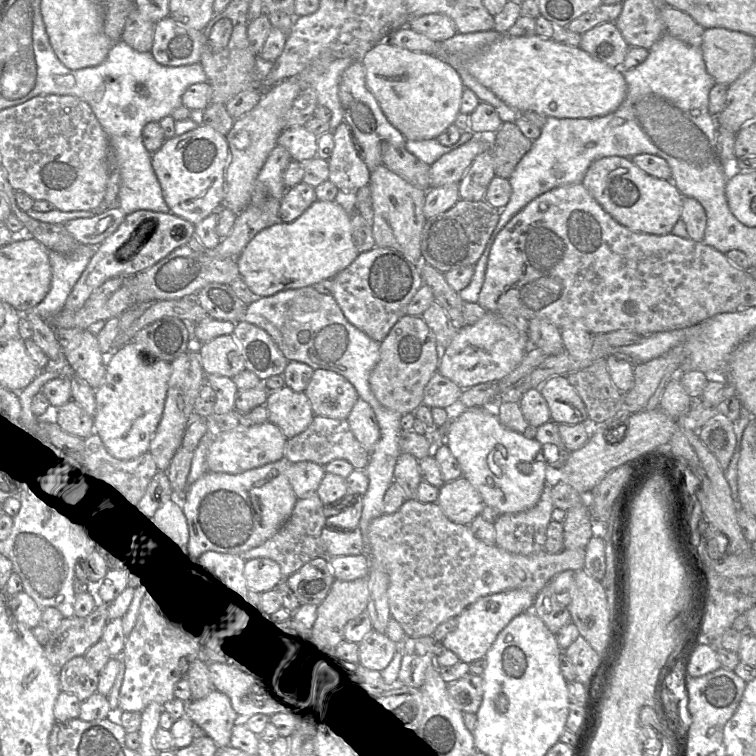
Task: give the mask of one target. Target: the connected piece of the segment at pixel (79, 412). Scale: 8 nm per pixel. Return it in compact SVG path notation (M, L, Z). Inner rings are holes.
M74 400L56 409L56 423L66 433L83 440L94 433L93 417Z

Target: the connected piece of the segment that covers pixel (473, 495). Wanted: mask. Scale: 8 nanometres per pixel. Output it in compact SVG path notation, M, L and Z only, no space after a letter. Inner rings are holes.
M464 476L440 487L437 504L450 521L460 525L470 525L485 506L478 490Z

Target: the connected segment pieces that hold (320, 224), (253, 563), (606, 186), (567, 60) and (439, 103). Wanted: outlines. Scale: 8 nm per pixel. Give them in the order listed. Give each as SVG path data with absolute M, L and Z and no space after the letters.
M334 201L313 202L301 216L290 223L278 221L258 232L236 258L239 275L256 297L268 297L278 292L298 289L323 280L332 280L359 255L351 236L351 217Z
M254 558L245 563L245 580L250 590L265 593L284 581L280 566L269 558Z
M599 158L589 166L581 183L609 215L631 231L666 235L681 218L684 197L675 184L647 174L631 158Z
M504 34L467 62L468 72L484 87L491 90L506 105L517 112L533 111L545 117L593 118L615 112L625 100L627 84L621 68L611 67L593 59L580 47L558 43L537 34L514 37Z
M382 41L361 58L366 70L366 86L388 121L406 140L436 139L460 113L464 90L461 77L448 63L425 52L410 51Z

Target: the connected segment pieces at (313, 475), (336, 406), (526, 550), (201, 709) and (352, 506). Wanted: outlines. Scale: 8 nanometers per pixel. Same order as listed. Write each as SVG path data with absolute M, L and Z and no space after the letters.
M302 461L289 463L287 477L296 497L302 499L317 491L325 473L324 466Z
M316 369L304 391L311 402L313 413L333 419L346 419L358 400L354 386L342 375Z
M547 482L538 503L523 512L502 514L496 521L496 545L505 551L531 555L544 551L546 532L554 505Z
M216 688L201 699L187 702L186 716L201 725L219 749L230 745L232 728L240 720L229 697Z
M349 490L344 497L324 505L326 527L353 530L358 527L363 511L363 496Z

